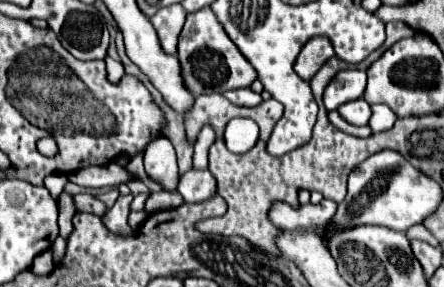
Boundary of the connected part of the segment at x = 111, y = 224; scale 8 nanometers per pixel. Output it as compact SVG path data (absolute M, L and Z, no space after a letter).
M119 195L117 203L111 207L111 211L105 211L105 215L101 217L103 223L111 229L111 233L115 235L123 235L123 237L133 237L135 231L129 225L129 203L133 200L134 196Z

